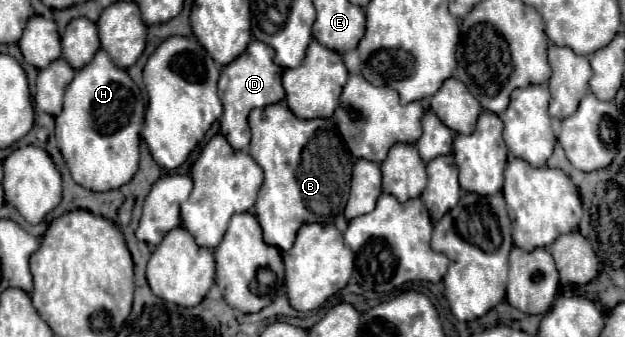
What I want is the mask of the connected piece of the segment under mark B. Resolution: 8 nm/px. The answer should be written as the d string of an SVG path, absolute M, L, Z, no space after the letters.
M285 100L255 108L249 114L249 126L253 132L249 154L265 172L253 214L263 228L265 242L287 252L303 224L335 224L343 214L349 198L353 158L333 120L295 118Z

